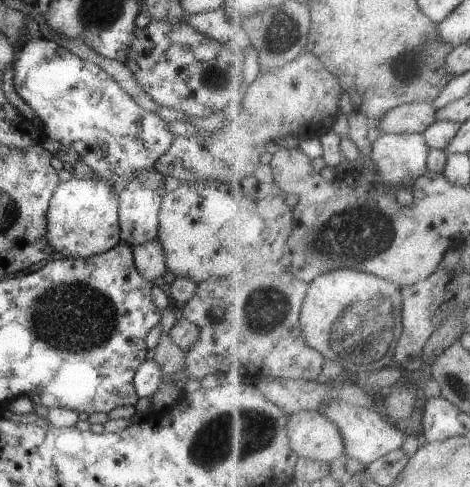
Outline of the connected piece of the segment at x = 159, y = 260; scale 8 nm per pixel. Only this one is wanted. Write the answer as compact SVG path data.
M154 239L132 248L136 268L143 278L156 284L166 274L167 269L162 245Z

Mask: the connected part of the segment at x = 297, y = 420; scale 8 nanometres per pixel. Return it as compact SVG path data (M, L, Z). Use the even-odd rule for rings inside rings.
M302 411L291 416L292 448L301 456L334 462L347 454L343 430L322 411Z

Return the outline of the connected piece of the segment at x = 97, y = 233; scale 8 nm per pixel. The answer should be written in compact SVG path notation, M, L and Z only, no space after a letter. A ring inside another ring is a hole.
M100 178L61 182L47 212L48 240L54 250L70 258L90 258L120 244L119 196L112 185Z

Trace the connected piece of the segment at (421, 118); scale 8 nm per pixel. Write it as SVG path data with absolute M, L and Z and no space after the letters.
M408 103L387 112L375 125L381 134L425 133L437 120L433 103Z

